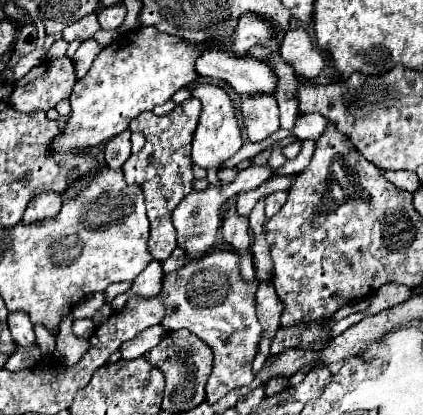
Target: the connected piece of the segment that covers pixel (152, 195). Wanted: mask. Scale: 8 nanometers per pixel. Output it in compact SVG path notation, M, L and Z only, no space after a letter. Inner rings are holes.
M189 97L187 101L175 105L173 111L167 115L157 117L155 113L147 111L135 117L129 125L131 131L141 131L147 139L145 147L131 155L127 163L123 165L125 181L137 183L143 187L145 205L147 205L147 217L151 221L151 237L149 237L149 251L157 261L163 261L171 255L171 251L177 247L175 227L171 225L171 213L179 201L193 191L193 171L191 171L191 137L197 129L201 103L195 97Z

